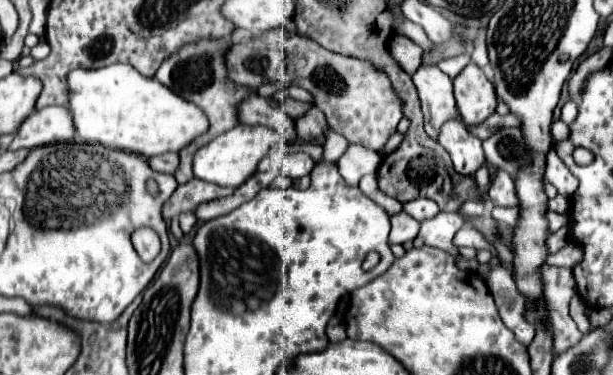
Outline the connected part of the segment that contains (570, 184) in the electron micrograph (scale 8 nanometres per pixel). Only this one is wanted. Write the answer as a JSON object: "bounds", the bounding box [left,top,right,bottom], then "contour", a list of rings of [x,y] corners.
{"bounds":[545,143,577,197],"contour":[[[555,143],[551,145],[551,149],[547,151],[547,157],[545,157],[545,179],[549,183],[553,183],[557,187],[557,191],[565,197],[571,197],[571,193],[577,189],[577,183],[575,177],[571,175],[571,171],[567,169],[567,165],[559,159],[557,151],[555,151]]]}

